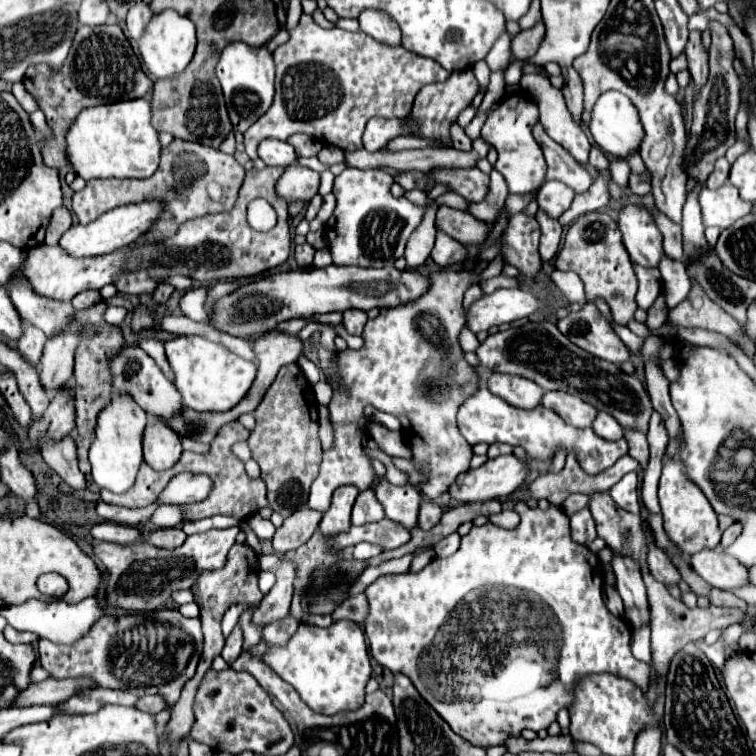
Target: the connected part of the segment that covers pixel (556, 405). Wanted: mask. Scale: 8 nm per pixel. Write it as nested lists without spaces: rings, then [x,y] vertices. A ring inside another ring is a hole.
[[[548,391],[548,393],[544,393],[542,405],[556,411],[568,425],[580,427],[580,429],[590,427],[594,417],[596,417],[596,409],[592,405],[588,405],[580,397],[564,393],[564,391]]]

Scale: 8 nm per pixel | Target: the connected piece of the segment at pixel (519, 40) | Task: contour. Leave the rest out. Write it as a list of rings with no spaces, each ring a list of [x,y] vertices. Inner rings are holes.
[[[538,23],[532,29],[520,31],[518,35],[512,37],[512,45],[510,45],[512,57],[518,61],[528,61],[540,47],[542,39],[544,39],[544,23]]]

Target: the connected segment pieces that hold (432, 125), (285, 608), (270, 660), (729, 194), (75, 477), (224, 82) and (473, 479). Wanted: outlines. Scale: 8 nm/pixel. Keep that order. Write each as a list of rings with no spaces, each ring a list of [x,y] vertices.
[[[466,69],[466,71],[458,71],[458,73],[452,73],[446,81],[442,83],[432,83],[432,85],[424,85],[420,89],[420,93],[416,95],[416,101],[414,101],[414,111],[412,115],[416,117],[418,121],[418,127],[420,131],[416,133],[418,137],[436,137],[440,141],[444,141],[448,147],[452,145],[450,143],[450,123],[458,117],[458,113],[470,105],[470,101],[474,99],[474,95],[478,93],[478,81],[472,73],[472,69]]]
[[[282,559],[276,565],[276,569],[274,569],[276,585],[272,587],[270,593],[264,595],[264,599],[256,607],[256,611],[252,615],[252,619],[256,623],[268,625],[270,621],[286,617],[286,613],[290,611],[290,601],[292,601],[292,593],[294,593],[296,569],[298,569],[298,565],[290,559]]]
[[[342,619],[322,629],[310,623],[300,623],[298,631],[286,645],[274,645],[260,657],[280,679],[290,683],[300,699],[316,713],[334,715],[340,711],[354,711],[364,705],[364,687],[372,675],[370,655],[364,631],[358,623]]]
[[[726,183],[716,191],[704,187],[700,193],[700,207],[704,225],[714,225],[720,229],[726,229],[732,221],[738,221],[752,211],[752,203],[742,201],[732,183]]]
[[[62,437],[60,441],[44,441],[40,451],[48,467],[56,471],[72,489],[80,491],[86,487],[84,473],[78,469],[76,443],[72,437]]]
[[[232,43],[222,51],[216,75],[220,79],[230,121],[236,131],[244,133],[254,121],[258,121],[274,101],[274,59],[266,47],[250,47],[244,43]]]
[[[502,455],[496,459],[488,459],[478,469],[468,469],[466,473],[460,473],[460,477],[450,485],[448,493],[460,503],[506,497],[516,491],[526,473],[526,463],[522,463],[514,455]]]

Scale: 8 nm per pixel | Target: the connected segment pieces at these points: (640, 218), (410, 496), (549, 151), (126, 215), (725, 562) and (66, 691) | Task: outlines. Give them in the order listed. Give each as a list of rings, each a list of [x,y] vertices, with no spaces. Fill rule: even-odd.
[[[624,205],[618,213],[618,227],[630,259],[644,267],[658,267],[664,249],[662,233],[652,221],[652,215],[644,207]]]
[[[382,479],[376,487],[376,497],[384,507],[384,513],[388,519],[404,525],[406,529],[416,527],[418,523],[418,507],[422,503],[422,495],[412,485],[392,485],[386,479]]]
[[[540,123],[534,127],[534,139],[542,147],[548,163],[544,183],[556,179],[574,189],[574,193],[586,193],[588,187],[592,185],[592,175],[584,169],[584,165],[574,161],[574,157],[562,145],[556,145],[556,141],[552,141],[544,133],[544,129],[540,129]]]
[[[142,201],[142,203],[134,203],[134,205],[116,207],[116,209],[108,211],[108,213],[104,213],[104,215],[100,215],[96,221],[92,221],[88,225],[74,225],[74,227],[70,227],[60,237],[58,245],[70,257],[98,257],[98,255],[108,255],[114,249],[120,249],[120,247],[130,245],[142,233],[146,233],[150,229],[150,225],[156,221],[156,215],[162,213],[162,209],[164,209],[164,205],[160,201]]]
[[[704,549],[696,555],[692,555],[688,559],[688,563],[704,581],[708,581],[716,589],[732,591],[736,587],[750,583],[748,567],[726,553]]]
[[[40,681],[40,683],[30,683],[28,689],[20,691],[16,695],[16,701],[12,701],[12,707],[30,707],[30,705],[56,705],[60,701],[66,701],[72,697],[72,693],[84,689],[84,687],[94,687],[92,681]]]

